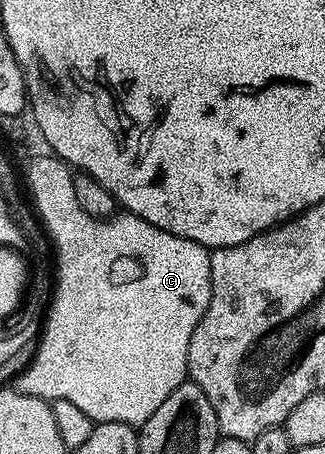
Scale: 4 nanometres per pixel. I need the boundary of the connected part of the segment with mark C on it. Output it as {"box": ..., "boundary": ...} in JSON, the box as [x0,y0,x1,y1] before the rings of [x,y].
{"box":[16,154,212,426],"boundary":[[[53,154],[45,155],[38,156],[31,162],[30,169],[26,172],[26,178],[24,174],[24,180],[26,184],[27,182],[30,183],[30,192],[34,195],[32,204],[36,209],[36,215],[41,221],[41,225],[52,241],[53,255],[55,257],[58,255],[58,262],[56,258],[56,287],[52,292],[52,303],[49,305],[48,315],[45,317],[44,327],[40,332],[38,347],[32,356],[34,361],[19,374],[16,387],[20,394],[35,396],[47,402],[55,400],[72,402],[79,410],[84,410],[84,414],[88,414],[88,418],[92,418],[100,424],[104,422],[124,422],[125,424],[140,426],[144,422],[148,422],[148,418],[152,418],[152,414],[156,414],[156,410],[160,410],[164,398],[168,398],[168,394],[172,394],[172,390],[176,390],[176,386],[180,386],[187,379],[188,342],[192,338],[192,330],[196,330],[204,310],[208,310],[208,302],[210,301],[210,291],[212,290],[212,278],[210,277],[211,249],[192,242],[188,238],[168,234],[168,230],[160,230],[160,226],[152,226],[152,222],[144,222],[144,218],[134,216],[128,211],[115,214],[108,220],[97,220],[88,214],[84,214],[84,210],[80,210],[80,202],[76,202],[74,176],[70,165]]]}

